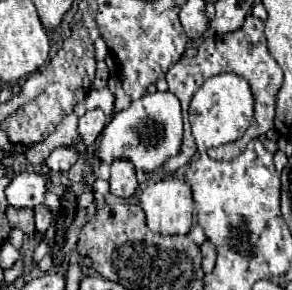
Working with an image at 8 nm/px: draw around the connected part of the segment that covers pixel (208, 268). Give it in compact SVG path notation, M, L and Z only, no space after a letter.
M205 241L201 245L201 255L203 255L203 271L211 273L213 267L215 267L215 259L217 259L217 251L215 251L211 241Z

